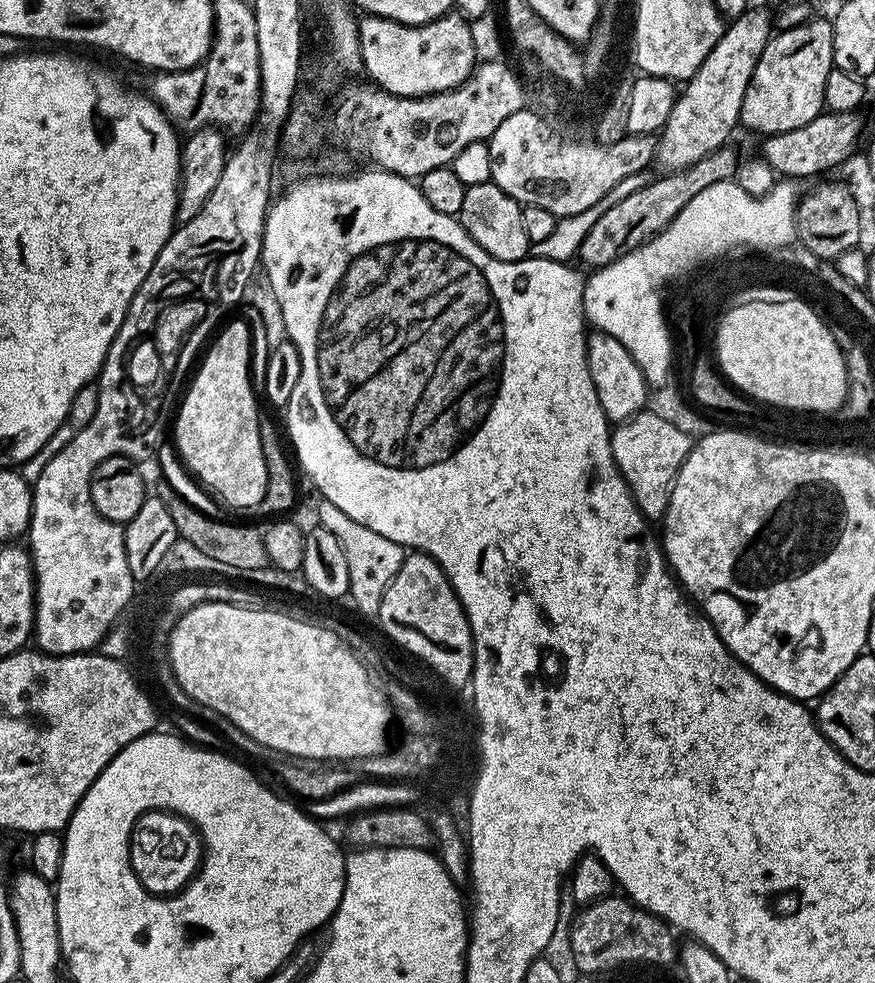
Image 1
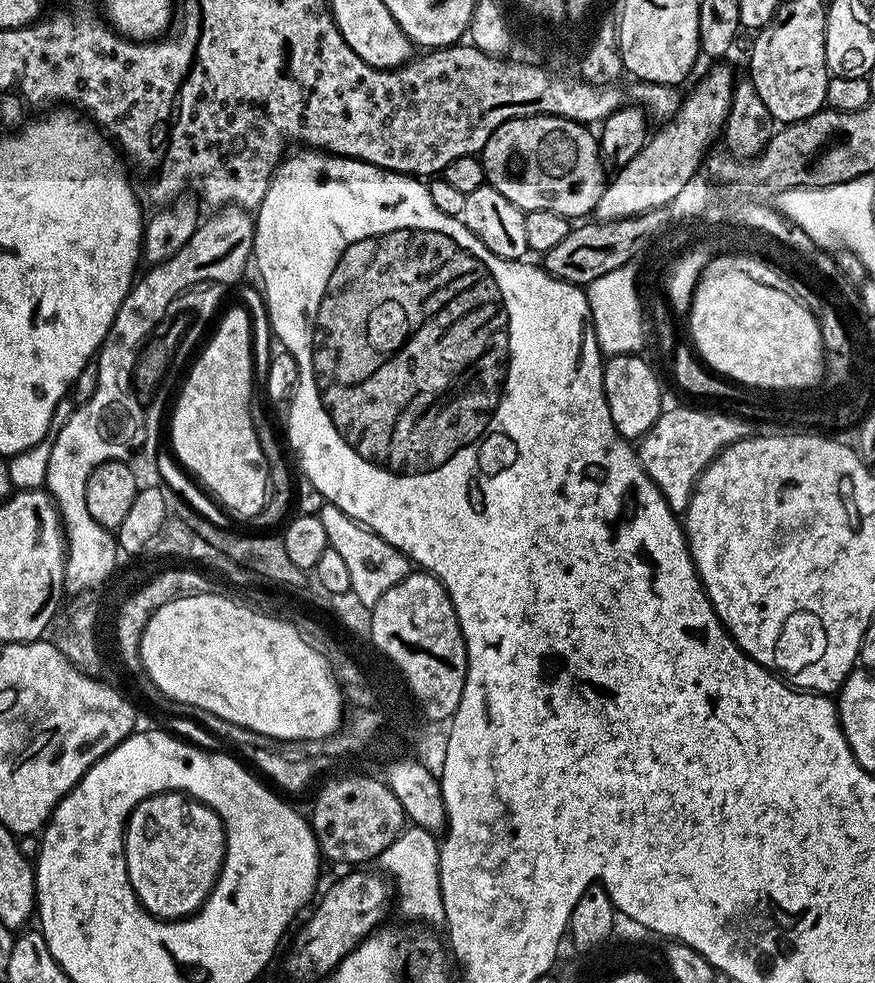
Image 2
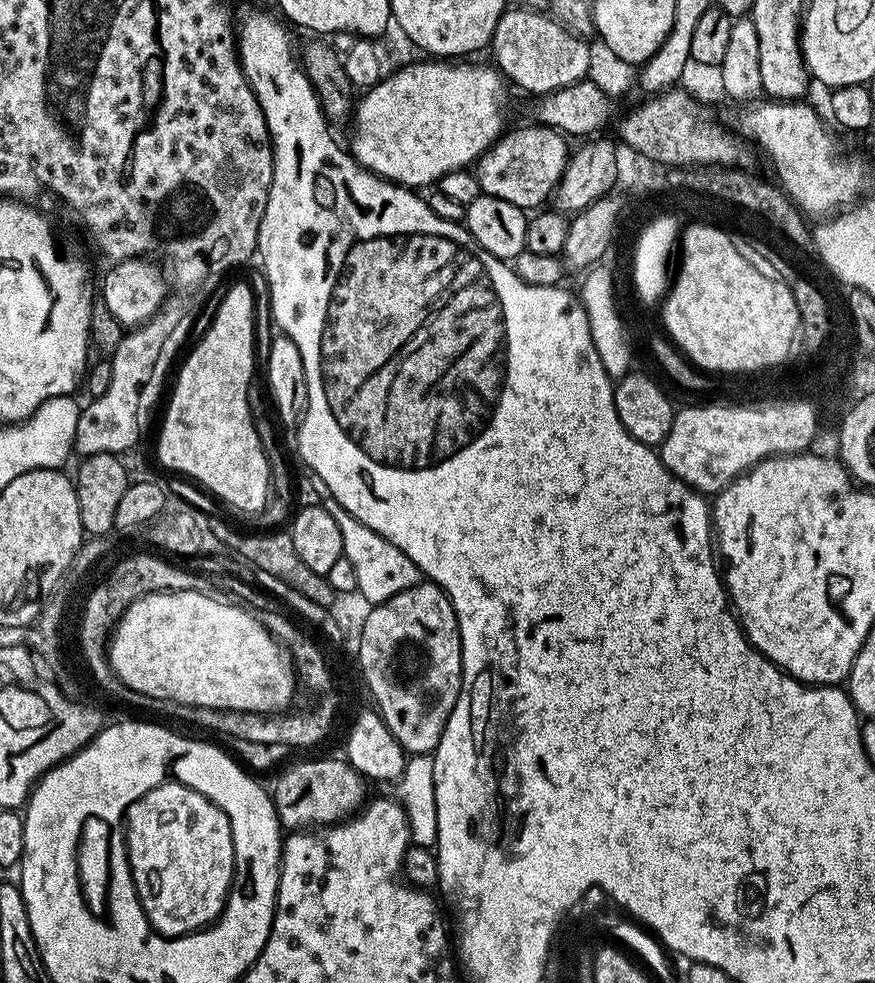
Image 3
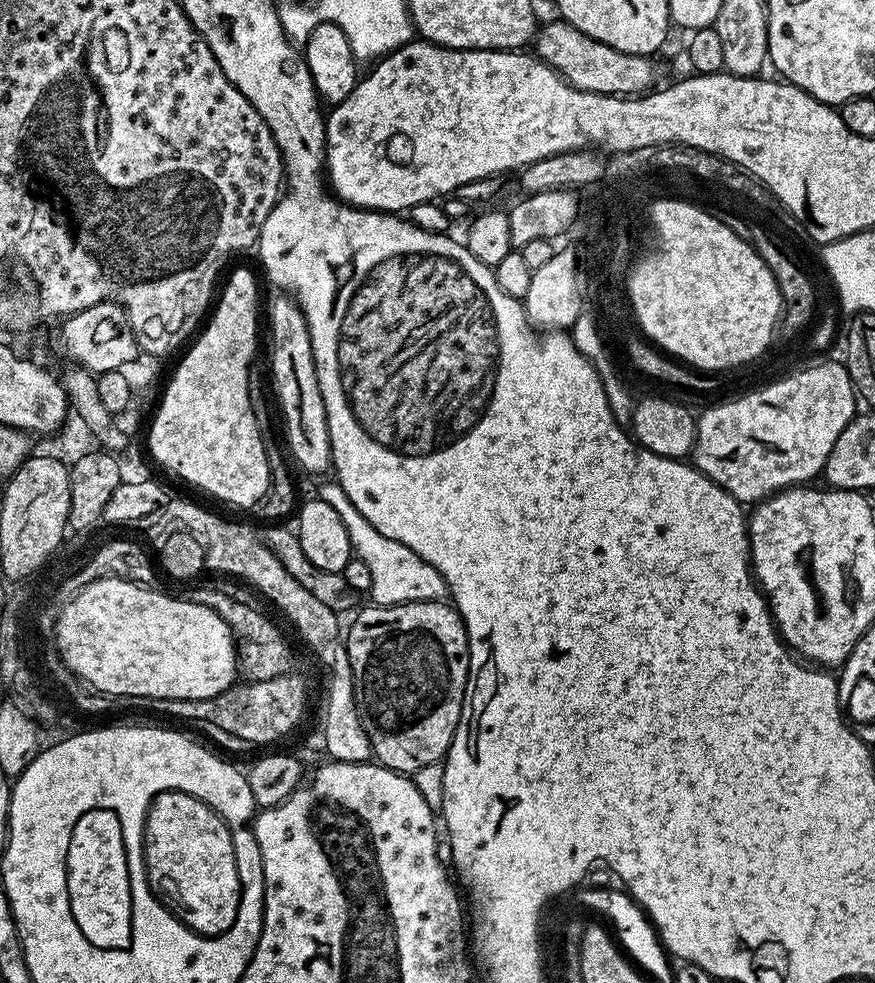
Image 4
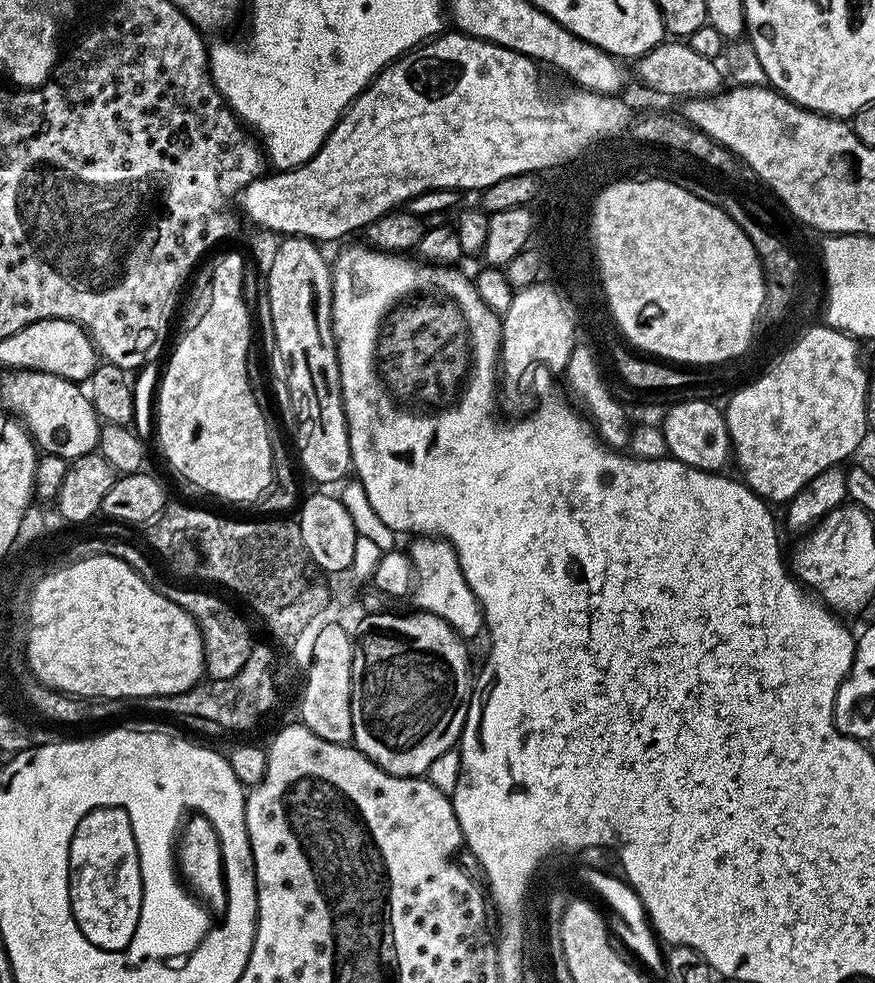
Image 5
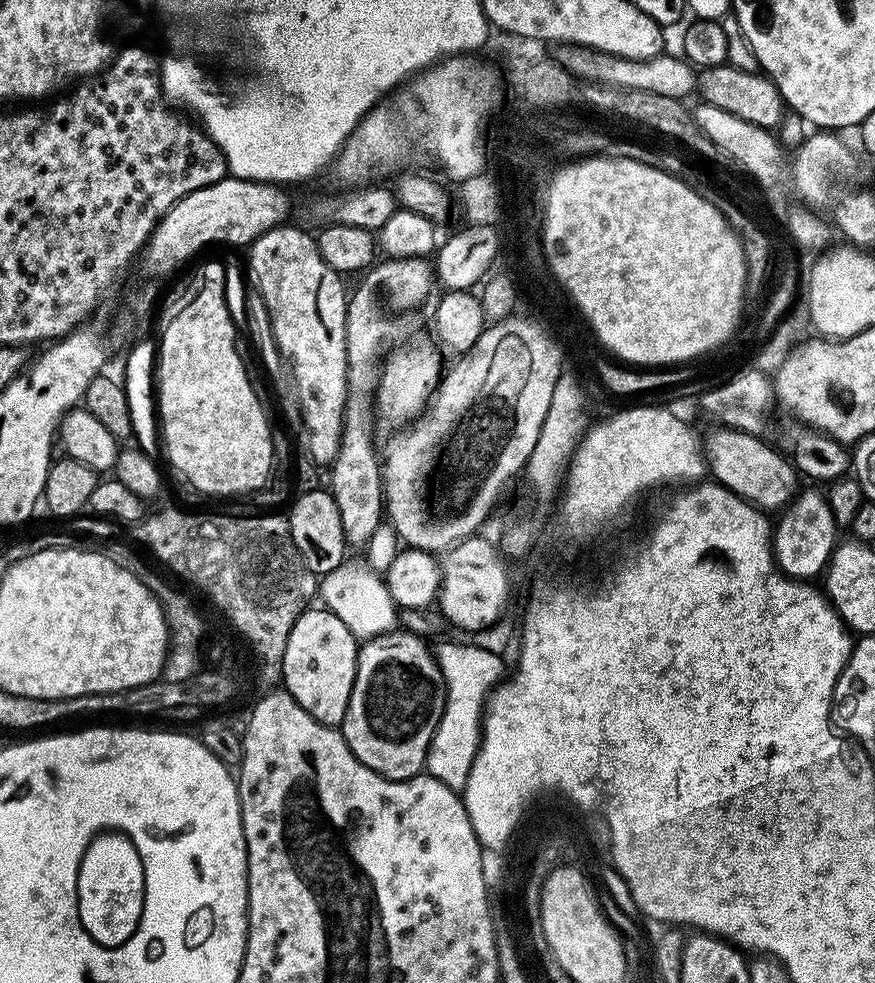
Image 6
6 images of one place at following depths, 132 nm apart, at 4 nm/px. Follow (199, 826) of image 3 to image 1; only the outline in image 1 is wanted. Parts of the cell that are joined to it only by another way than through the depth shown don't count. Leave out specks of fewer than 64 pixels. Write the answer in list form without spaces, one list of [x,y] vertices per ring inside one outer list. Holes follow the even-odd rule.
[[[152,811],[139,817],[129,844],[131,866],[147,892],[156,896],[179,892],[193,878],[203,859],[203,840],[188,820],[171,812]]]

